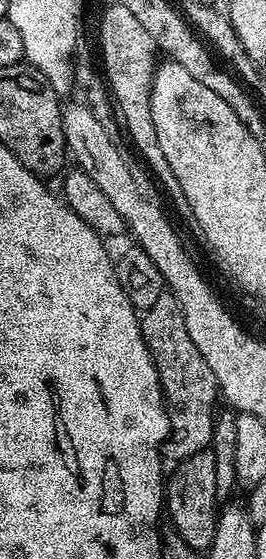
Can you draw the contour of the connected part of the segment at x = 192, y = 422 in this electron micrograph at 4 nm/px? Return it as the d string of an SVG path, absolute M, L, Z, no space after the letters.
M164 293L161 297L157 297L157 302L147 311L142 312L141 322L143 340L155 362L159 384L163 390L163 402L167 404L167 420L171 423L171 430L167 432L167 441L163 444L161 451L168 460L171 458L175 459L174 461L182 461L193 457L198 451L208 450L211 446L217 414L215 399L217 403L220 398L219 386L213 375L213 369L209 369L205 357L197 353L197 345L193 345L193 341L189 338L189 329L185 329L185 317L181 313L181 305L174 295Z

